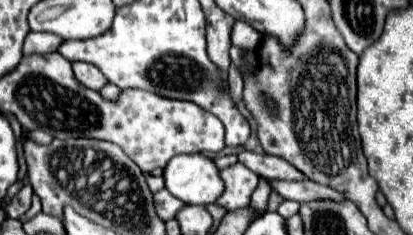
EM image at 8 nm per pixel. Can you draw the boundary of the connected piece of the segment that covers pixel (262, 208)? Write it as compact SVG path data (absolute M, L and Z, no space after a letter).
M260 178L260 184L258 188L254 190L252 194L252 202L250 202L250 208L256 212L256 218L262 216L266 212L266 206L268 206L268 196L270 196L270 186L268 186L268 180Z

